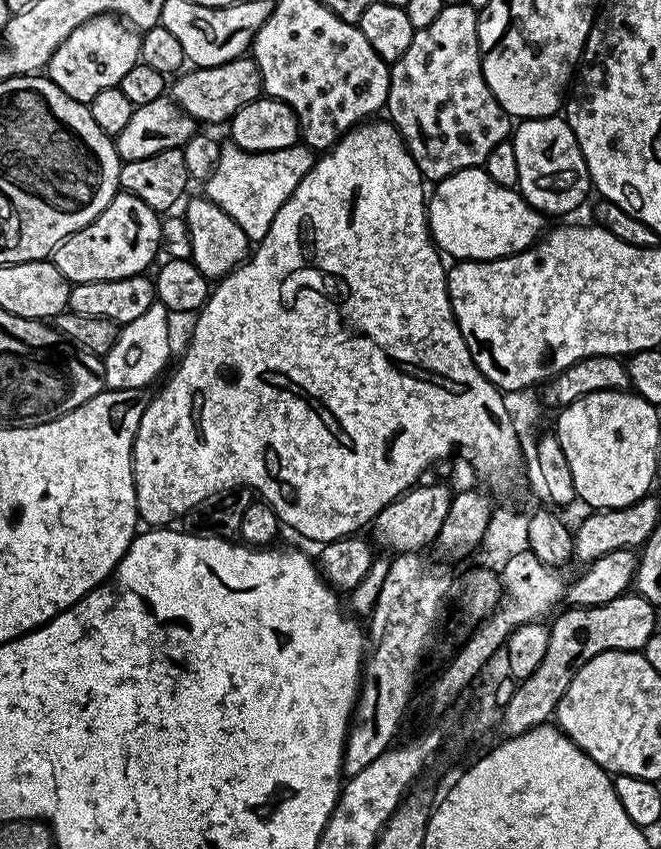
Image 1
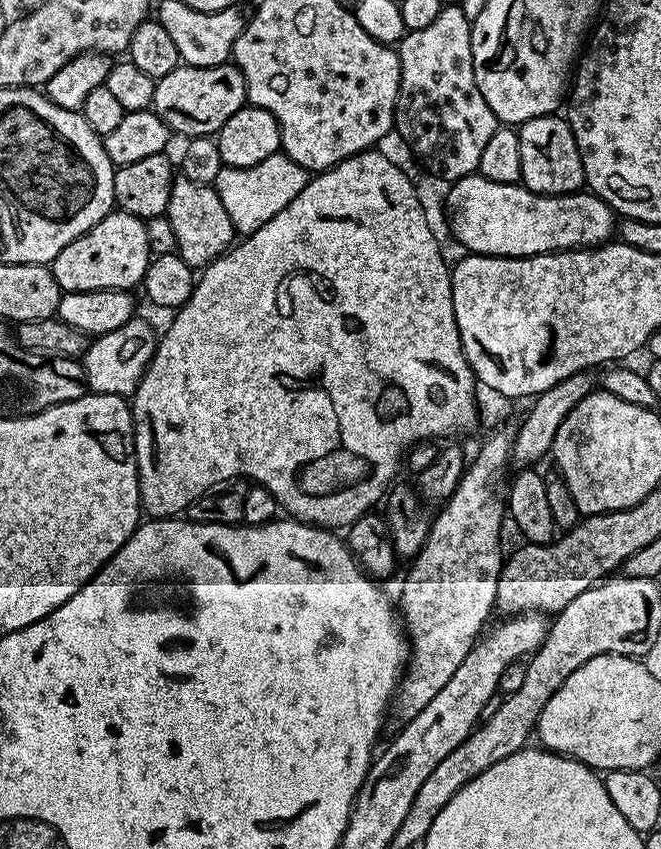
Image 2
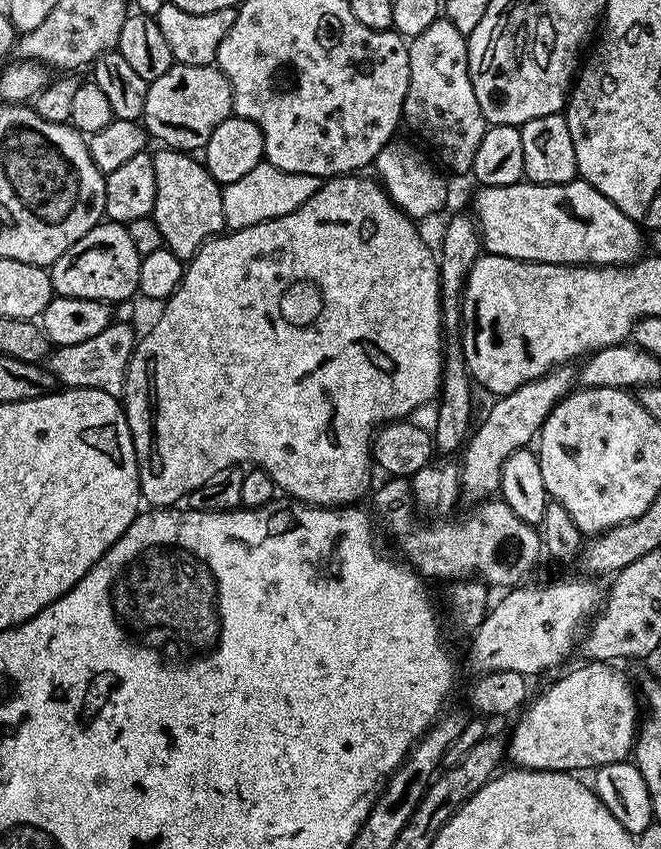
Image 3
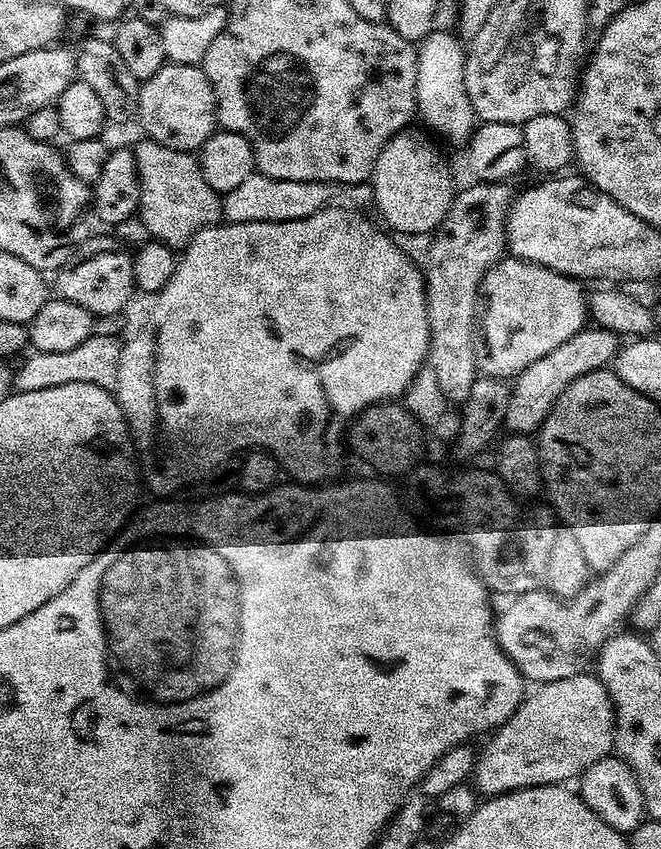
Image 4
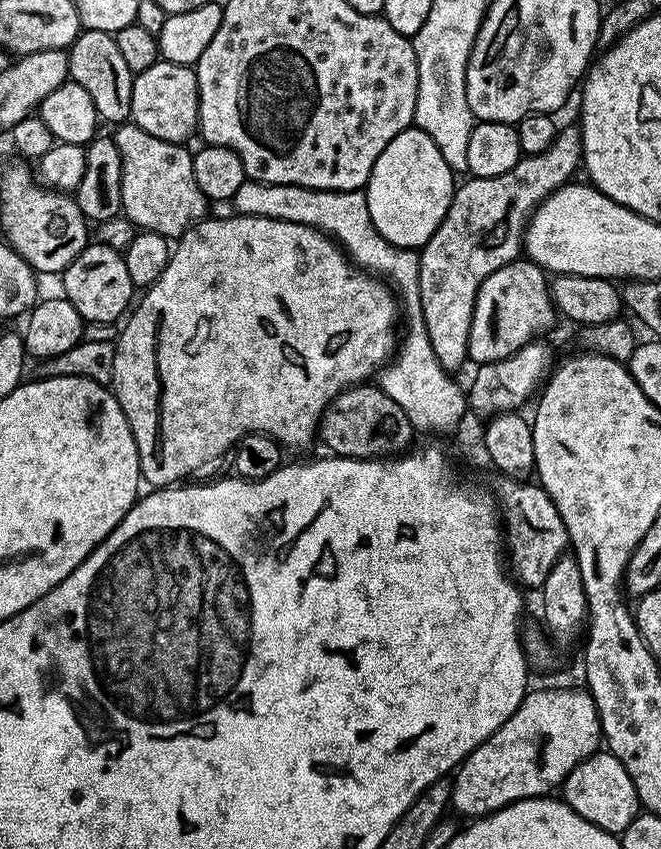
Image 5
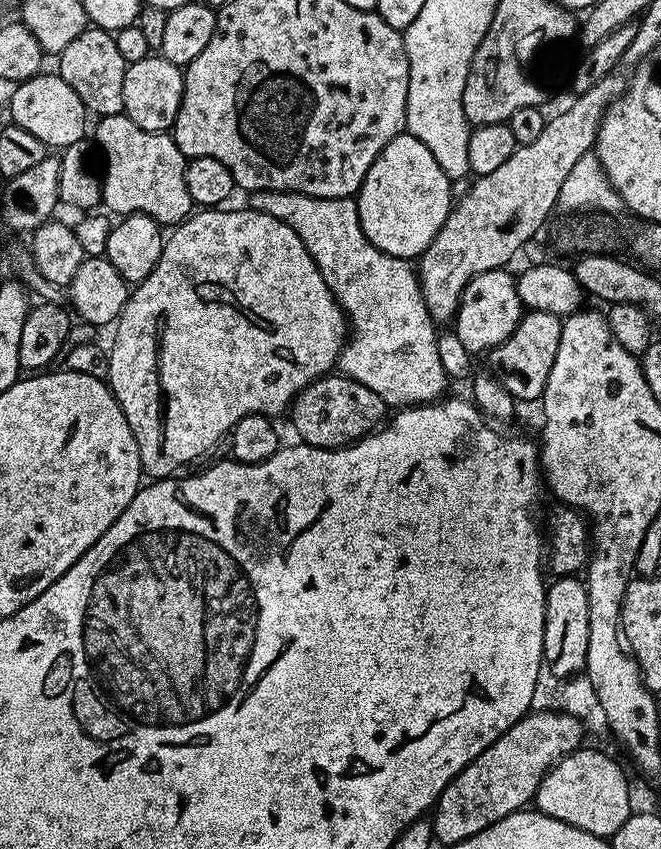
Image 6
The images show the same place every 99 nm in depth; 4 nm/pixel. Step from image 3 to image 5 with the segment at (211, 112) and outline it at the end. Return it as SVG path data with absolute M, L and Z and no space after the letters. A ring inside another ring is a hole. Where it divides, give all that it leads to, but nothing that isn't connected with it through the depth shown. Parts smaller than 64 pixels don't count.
M163 58L154 66L135 73L132 77L131 123L146 134L162 138L171 144L184 144L187 136L198 128L198 78L195 67L175 64Z

